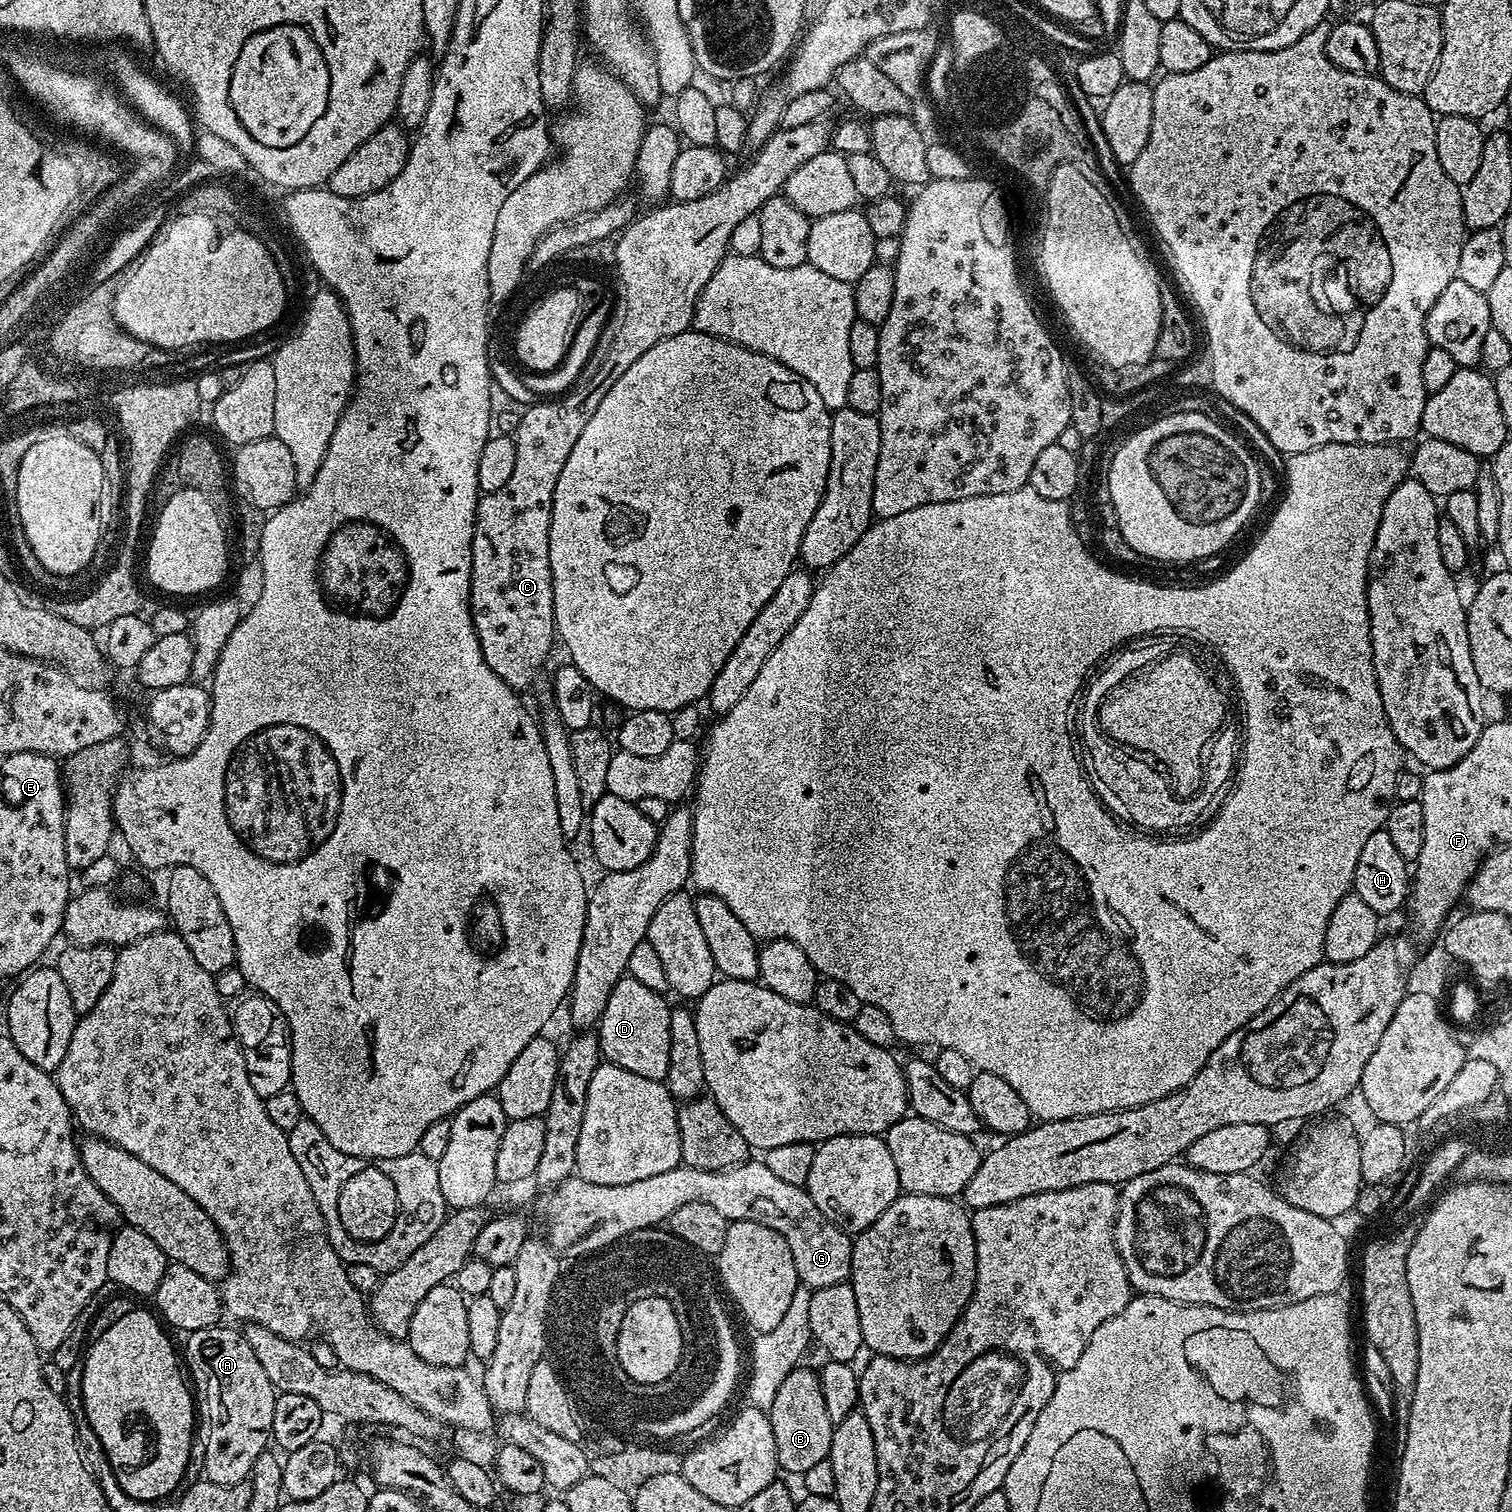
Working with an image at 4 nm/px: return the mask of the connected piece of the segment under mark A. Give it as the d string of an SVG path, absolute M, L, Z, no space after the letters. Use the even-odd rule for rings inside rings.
M217 1326L187 1333L188 1364L204 1379L208 1403L208 1437L204 1440L204 1472L210 1482L242 1484L251 1477L257 1458L270 1444L278 1389L266 1378L243 1331Z

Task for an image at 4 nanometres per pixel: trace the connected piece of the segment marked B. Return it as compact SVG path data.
M798 1366L790 1374L786 1374L786 1382L778 1386L778 1394L774 1394L774 1402L770 1409L772 1429L774 1430L774 1446L776 1462L781 1469L803 1474L822 1462L830 1454L832 1429L830 1414L826 1414L826 1398L822 1398L822 1386L819 1375L805 1366Z

